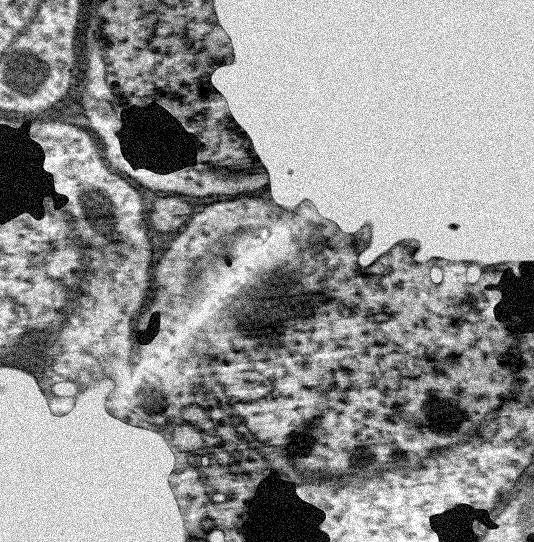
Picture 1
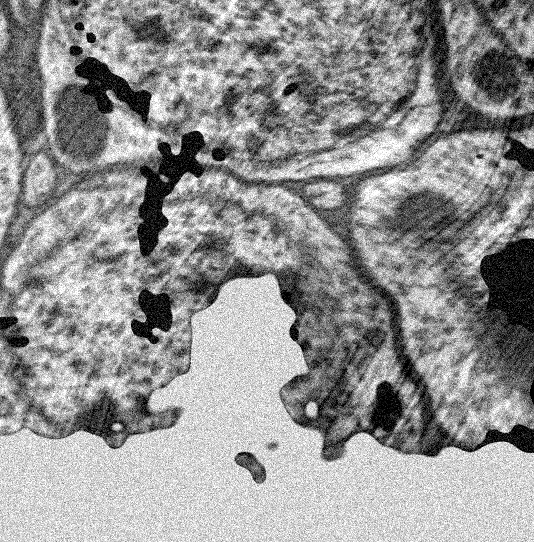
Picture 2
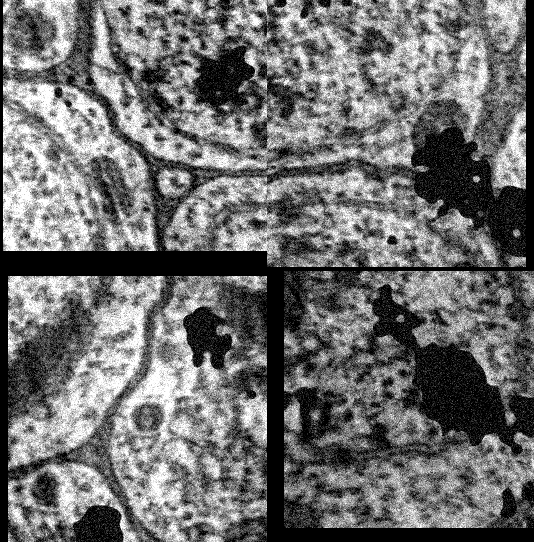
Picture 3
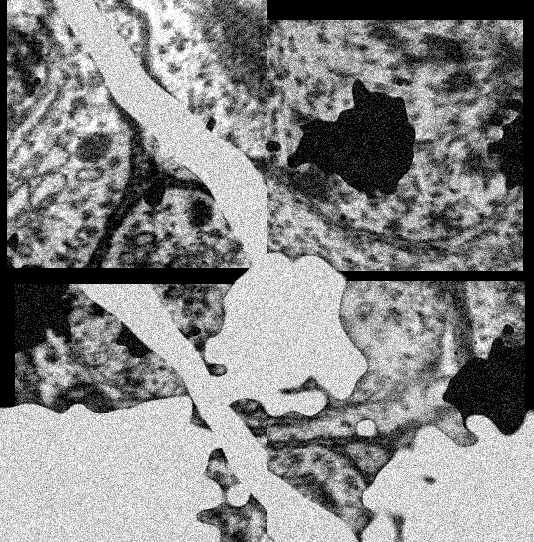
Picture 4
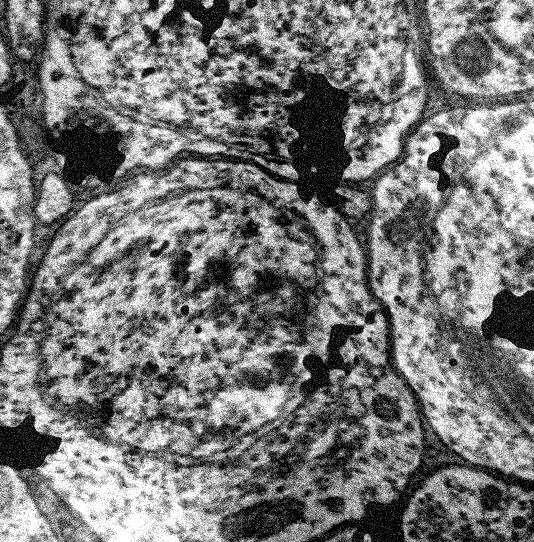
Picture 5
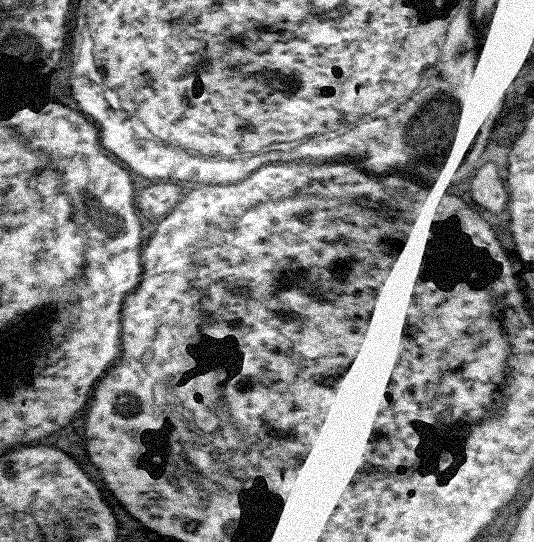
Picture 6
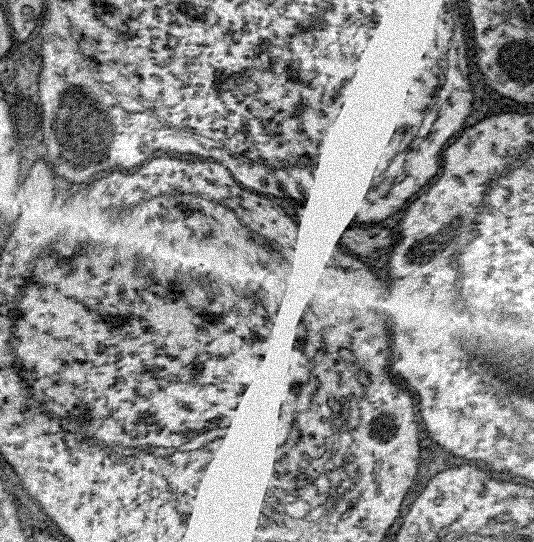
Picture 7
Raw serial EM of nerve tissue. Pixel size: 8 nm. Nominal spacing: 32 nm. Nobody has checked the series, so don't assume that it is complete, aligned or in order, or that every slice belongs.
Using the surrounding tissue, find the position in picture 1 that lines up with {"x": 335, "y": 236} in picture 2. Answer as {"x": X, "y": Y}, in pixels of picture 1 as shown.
{"x": 164, "y": 261}

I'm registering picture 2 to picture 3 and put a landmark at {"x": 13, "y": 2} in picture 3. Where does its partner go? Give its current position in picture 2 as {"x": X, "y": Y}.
{"x": 509, "y": 42}

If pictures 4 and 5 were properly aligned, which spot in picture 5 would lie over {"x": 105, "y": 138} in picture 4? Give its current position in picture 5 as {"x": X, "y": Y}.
{"x": 395, "y": 401}

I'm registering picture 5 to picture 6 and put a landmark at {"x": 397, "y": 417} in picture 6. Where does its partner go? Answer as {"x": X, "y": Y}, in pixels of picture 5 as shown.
{"x": 142, "y": 401}

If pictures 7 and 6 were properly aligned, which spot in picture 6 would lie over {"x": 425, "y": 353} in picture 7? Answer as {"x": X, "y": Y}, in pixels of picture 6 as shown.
{"x": 91, "y": 346}

